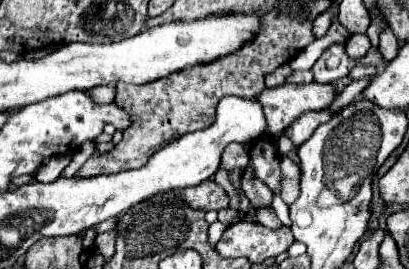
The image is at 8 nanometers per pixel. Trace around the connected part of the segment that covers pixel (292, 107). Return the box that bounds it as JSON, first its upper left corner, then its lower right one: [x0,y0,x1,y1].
[258,83,336,135]

